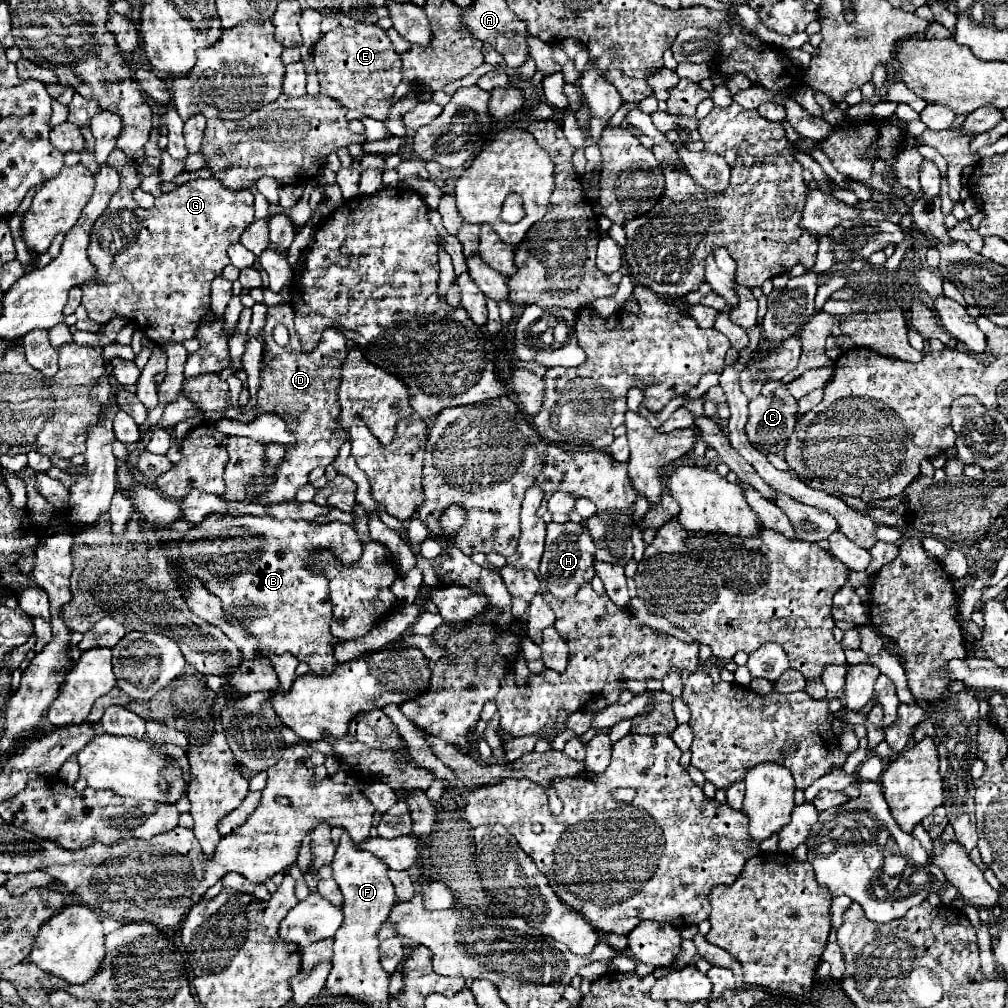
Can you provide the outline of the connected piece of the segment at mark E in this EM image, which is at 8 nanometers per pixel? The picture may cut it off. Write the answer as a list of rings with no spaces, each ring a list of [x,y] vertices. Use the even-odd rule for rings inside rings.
[[[358,23],[354,27],[342,27],[328,31],[314,45],[314,65],[320,81],[320,93],[336,99],[350,117],[372,117],[378,121],[388,119],[390,99],[394,89],[402,81],[400,59],[394,51],[386,31],[378,25]]]

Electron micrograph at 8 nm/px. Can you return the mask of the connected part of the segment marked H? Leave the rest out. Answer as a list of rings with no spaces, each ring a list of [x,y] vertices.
[[[550,523],[546,533],[546,549],[540,563],[540,577],[544,587],[554,599],[572,597],[580,581],[590,581],[594,577],[594,545],[588,537],[588,529],[580,523]]]

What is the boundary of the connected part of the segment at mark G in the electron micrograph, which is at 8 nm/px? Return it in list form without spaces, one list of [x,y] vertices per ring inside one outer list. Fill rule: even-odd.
[[[119,149],[109,155],[106,165],[124,176],[118,191],[112,195],[106,211],[96,219],[88,259],[96,267],[96,277],[82,285],[82,305],[88,317],[100,325],[110,321],[110,315],[128,317],[152,343],[164,347],[166,343],[184,343],[194,337],[200,317],[210,309],[210,283],[230,263],[226,249],[240,239],[240,233],[254,221],[254,195],[250,191],[228,193],[220,187],[220,181],[196,179],[164,193],[156,199],[156,207],[140,209],[132,199],[132,189],[140,185],[137,176],[138,164]]]

